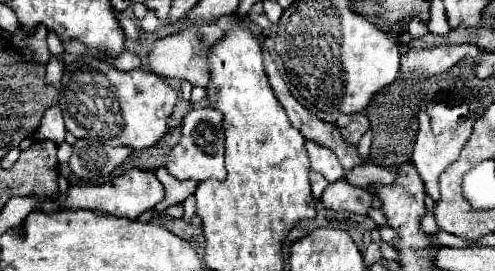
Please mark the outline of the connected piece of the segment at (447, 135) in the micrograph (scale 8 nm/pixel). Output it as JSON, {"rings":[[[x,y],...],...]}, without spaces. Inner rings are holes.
{"rings":[[[421,113],[411,161],[415,163],[431,199],[439,199],[439,175],[459,157],[461,147],[471,135],[471,127],[473,119],[465,119],[455,131],[435,133],[435,129],[429,125],[429,117]]]}

